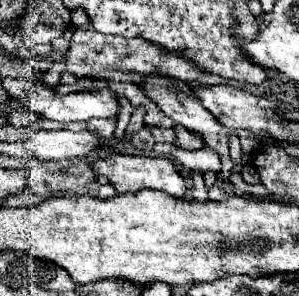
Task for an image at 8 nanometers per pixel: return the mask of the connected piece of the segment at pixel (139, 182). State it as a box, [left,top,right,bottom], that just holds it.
[92,153,186,197]

